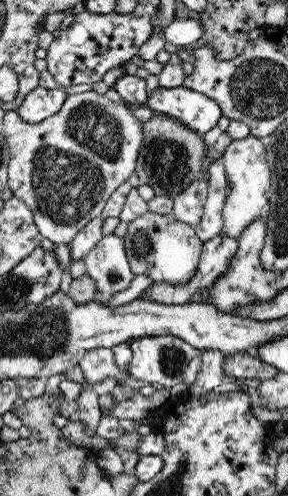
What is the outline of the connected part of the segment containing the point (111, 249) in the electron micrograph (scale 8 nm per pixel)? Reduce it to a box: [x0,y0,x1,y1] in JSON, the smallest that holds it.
[83,234,135,298]

